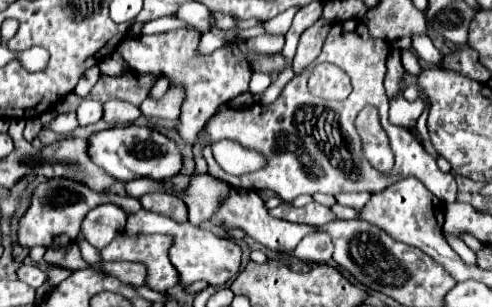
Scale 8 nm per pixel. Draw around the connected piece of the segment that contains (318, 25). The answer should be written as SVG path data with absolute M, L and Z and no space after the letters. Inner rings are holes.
M319 18L311 28L307 28L301 34L297 54L293 58L293 72L295 74L301 74L319 56L323 40L325 40L329 28L331 28L331 24L327 20L323 20L323 18Z

